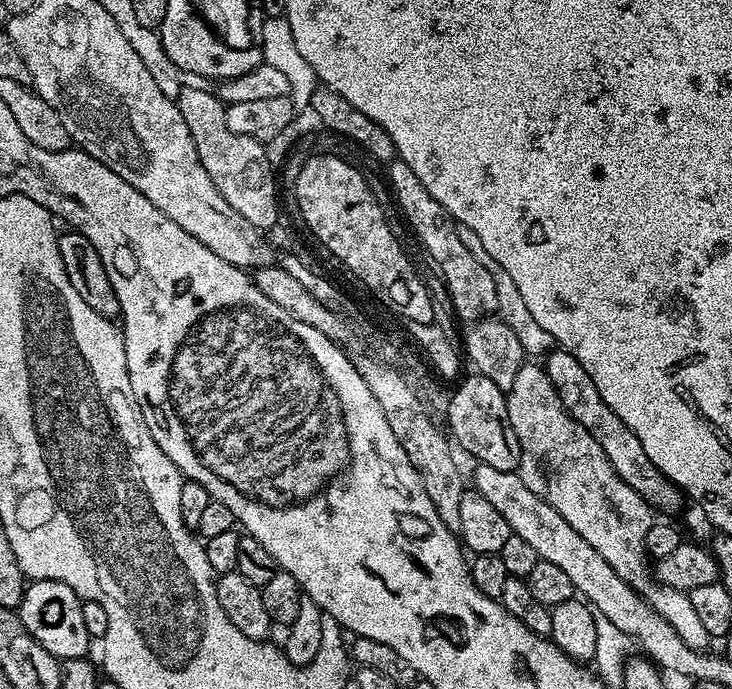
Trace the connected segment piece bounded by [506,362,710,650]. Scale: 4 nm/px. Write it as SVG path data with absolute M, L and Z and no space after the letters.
M525 362L514 377L514 386L506 389L506 395L510 426L514 426L520 447L518 471L522 482L526 482L538 498L554 506L554 510L558 510L558 514L562 514L562 518L566 518L566 522L570 522L570 526L574 526L574 530L610 562L614 574L625 580L653 610L670 622L670 626L674 626L674 630L678 630L686 645L707 649L708 631L698 619L688 593L660 583L650 567L646 530L654 523L652 505L618 478L602 446L590 438L590 430L578 426L578 422L570 418L543 367L536 362Z

